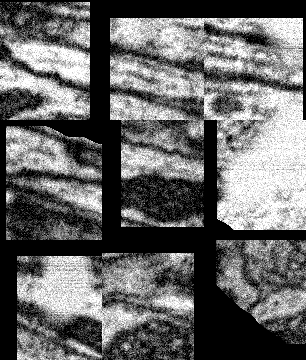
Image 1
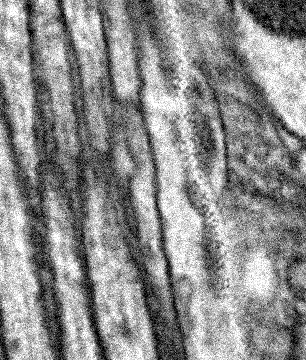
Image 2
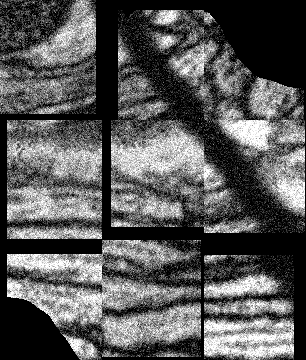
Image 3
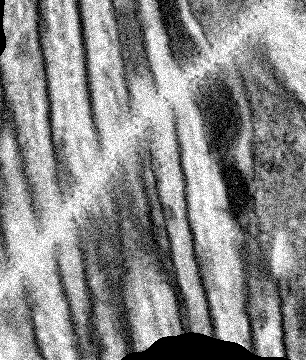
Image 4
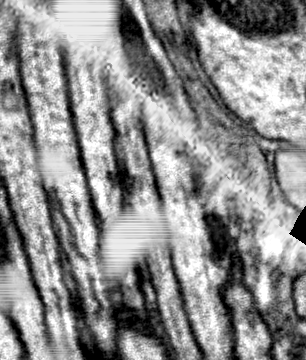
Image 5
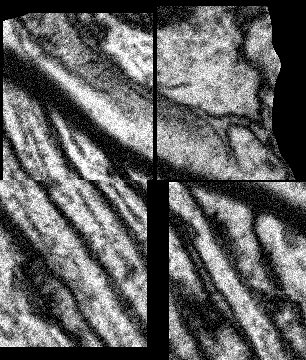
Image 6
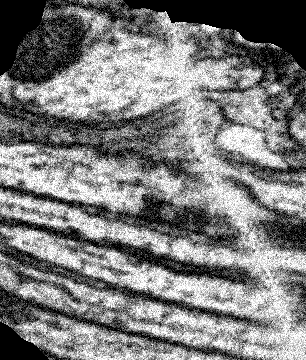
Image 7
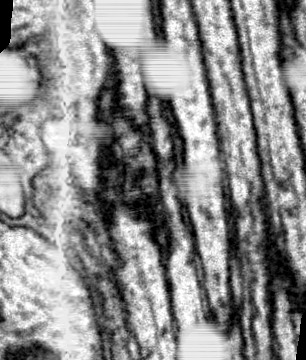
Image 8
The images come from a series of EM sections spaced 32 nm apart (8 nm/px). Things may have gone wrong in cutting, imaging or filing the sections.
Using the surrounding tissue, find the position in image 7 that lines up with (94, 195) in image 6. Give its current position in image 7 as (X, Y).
(159, 305)

